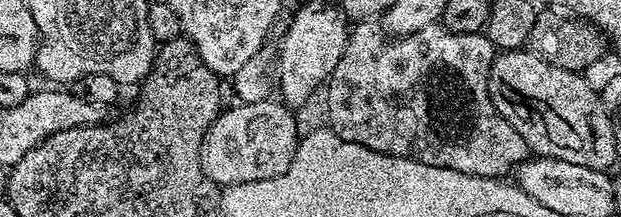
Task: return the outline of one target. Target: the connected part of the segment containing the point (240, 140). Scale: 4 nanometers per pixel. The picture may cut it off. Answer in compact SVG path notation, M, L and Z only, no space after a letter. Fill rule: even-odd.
M274 98L235 105L216 117L206 135L202 144L204 174L219 186L260 182L284 174L288 166L292 166L292 158L298 149L300 127L297 115Z

